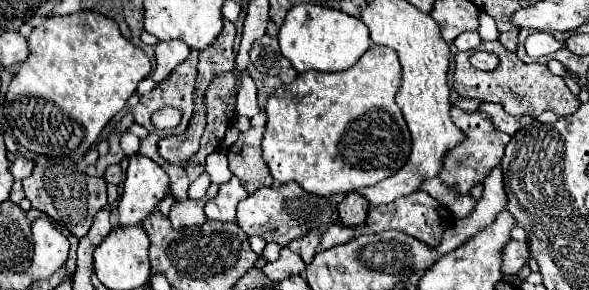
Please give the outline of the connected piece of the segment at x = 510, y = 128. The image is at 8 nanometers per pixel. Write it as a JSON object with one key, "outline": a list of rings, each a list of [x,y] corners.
{"outline":[[[481,103],[479,109],[489,115],[489,119],[493,121],[493,125],[495,125],[499,131],[505,131],[505,133],[509,133],[509,135],[513,135],[515,131],[519,131],[521,127],[525,127],[527,123],[533,121],[531,117],[525,117],[525,115],[523,115],[523,117],[513,117],[513,115],[505,113],[503,107],[497,105],[497,103]]]}

